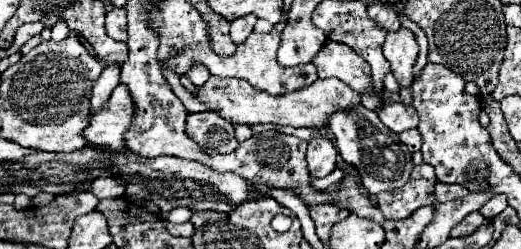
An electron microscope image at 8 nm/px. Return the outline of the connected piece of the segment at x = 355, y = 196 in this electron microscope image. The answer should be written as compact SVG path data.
M344 175L344 179L338 185L336 197L334 197L338 207L344 207L352 213L358 213L360 217L366 217L378 225L382 225L384 221L388 221L382 211L378 209L378 205L372 205L372 201L368 199L368 195L360 193L360 187L356 183L356 179L352 175Z

